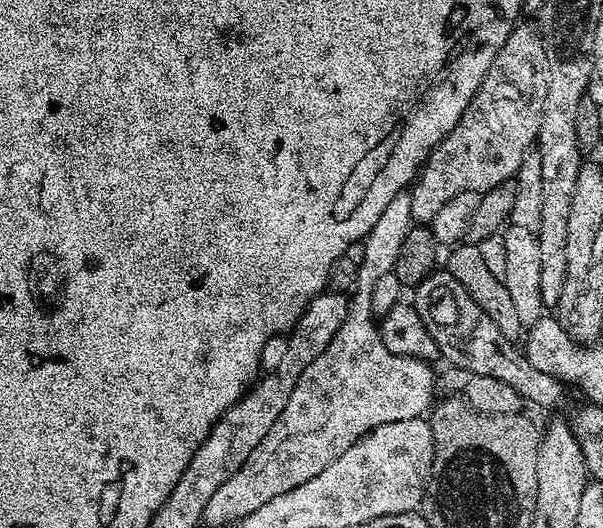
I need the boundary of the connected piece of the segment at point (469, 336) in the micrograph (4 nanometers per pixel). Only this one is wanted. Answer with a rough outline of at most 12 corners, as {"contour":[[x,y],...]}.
{"contour":[[445,269],[412,305],[452,367],[558,407],[567,388],[540,373]]}

